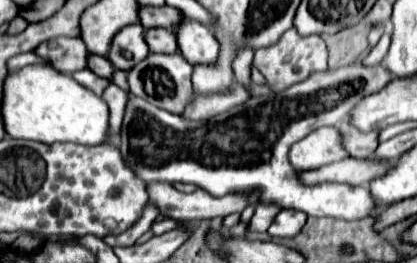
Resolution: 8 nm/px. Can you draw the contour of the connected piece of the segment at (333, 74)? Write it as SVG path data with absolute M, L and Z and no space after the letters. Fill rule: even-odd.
M346 65L336 71L312 73L306 81L300 81L280 93L264 91L244 103L244 109L232 109L230 113L216 115L204 121L188 121L182 115L172 115L168 111L160 111L152 107L152 103L132 95L128 91L128 115L122 119L120 127L120 153L128 167L132 167L134 175L144 183L162 181L162 183L192 183L214 197L224 197L228 193L258 193L258 203L274 203L280 209L296 209L314 217L334 217L334 219L364 219L374 215L374 203L368 187L352 187L346 183L324 181L318 185L306 185L300 179L300 173L292 167L288 159L288 151L292 143L304 139L318 127L336 125L344 119L350 109L370 93L380 91L392 75L384 67L364 67L364 65Z

